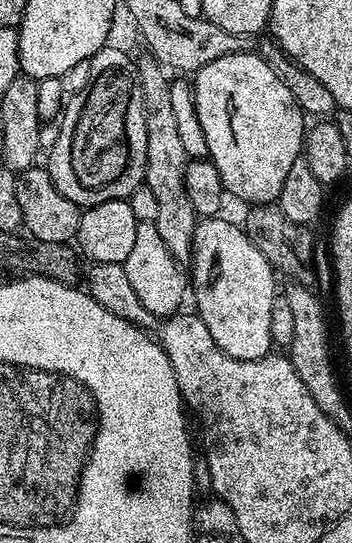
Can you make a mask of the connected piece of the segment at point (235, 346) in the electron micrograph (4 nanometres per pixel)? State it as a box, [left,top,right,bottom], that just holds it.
[190,217,278,361]

